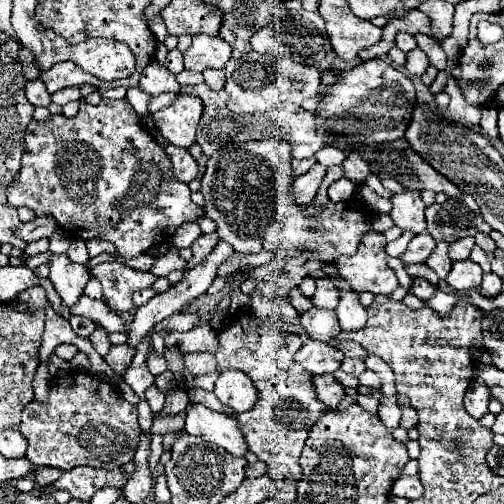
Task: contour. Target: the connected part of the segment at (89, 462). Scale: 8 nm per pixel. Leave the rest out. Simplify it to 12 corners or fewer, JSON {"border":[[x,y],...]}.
{"border":[[77,370],[33,400],[27,460],[63,472],[131,462],[137,406]]}

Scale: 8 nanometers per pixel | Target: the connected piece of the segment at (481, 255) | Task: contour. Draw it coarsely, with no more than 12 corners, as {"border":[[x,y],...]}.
{"border":[[475,246],[469,256],[477,262],[483,272],[491,272],[491,264],[487,260],[487,254]]}

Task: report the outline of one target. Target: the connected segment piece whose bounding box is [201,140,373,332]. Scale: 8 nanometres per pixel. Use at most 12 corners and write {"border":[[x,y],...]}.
{"border":[[229,142],[201,194],[217,236],[243,254],[309,250],[341,292],[341,330],[367,312],[333,274],[373,210],[287,198],[291,146]]}

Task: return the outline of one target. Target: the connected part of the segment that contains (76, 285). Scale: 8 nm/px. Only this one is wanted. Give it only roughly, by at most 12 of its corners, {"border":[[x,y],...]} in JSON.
{"border":[[67,254],[49,258],[49,280],[67,306],[83,296],[89,270]]}

